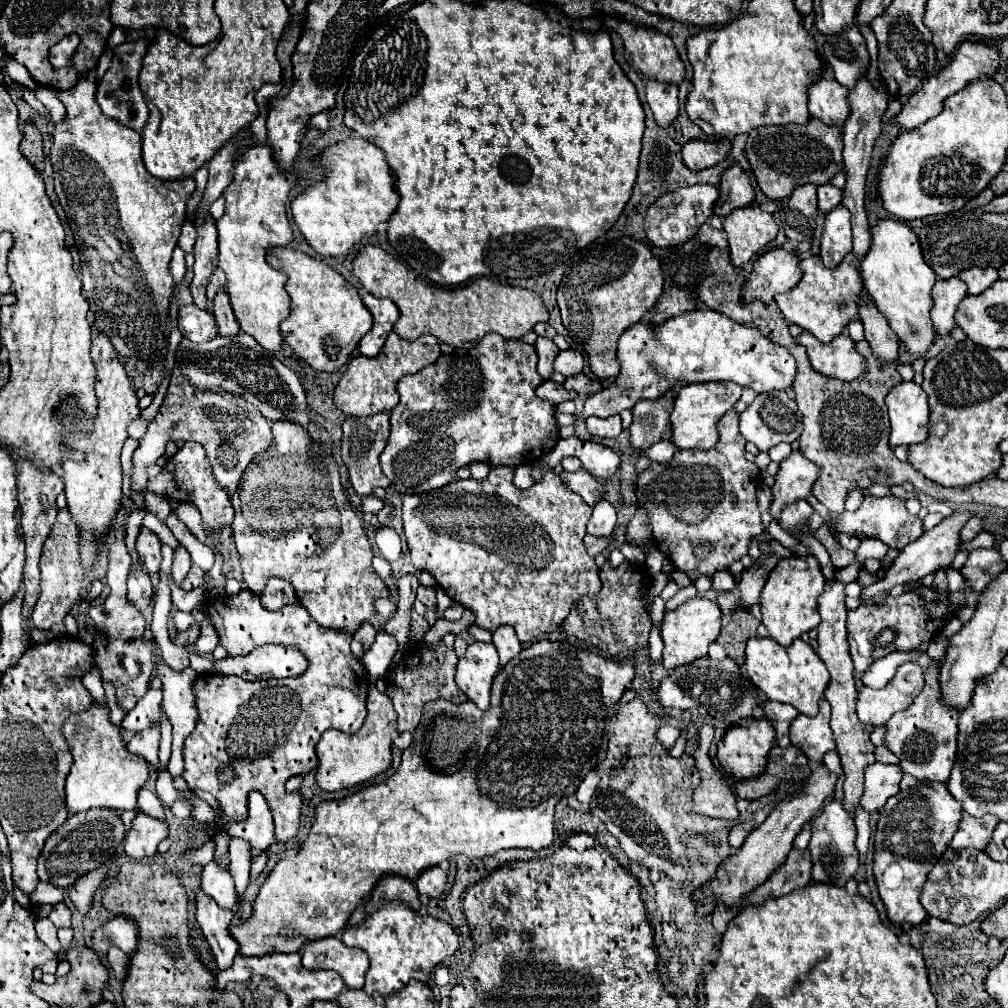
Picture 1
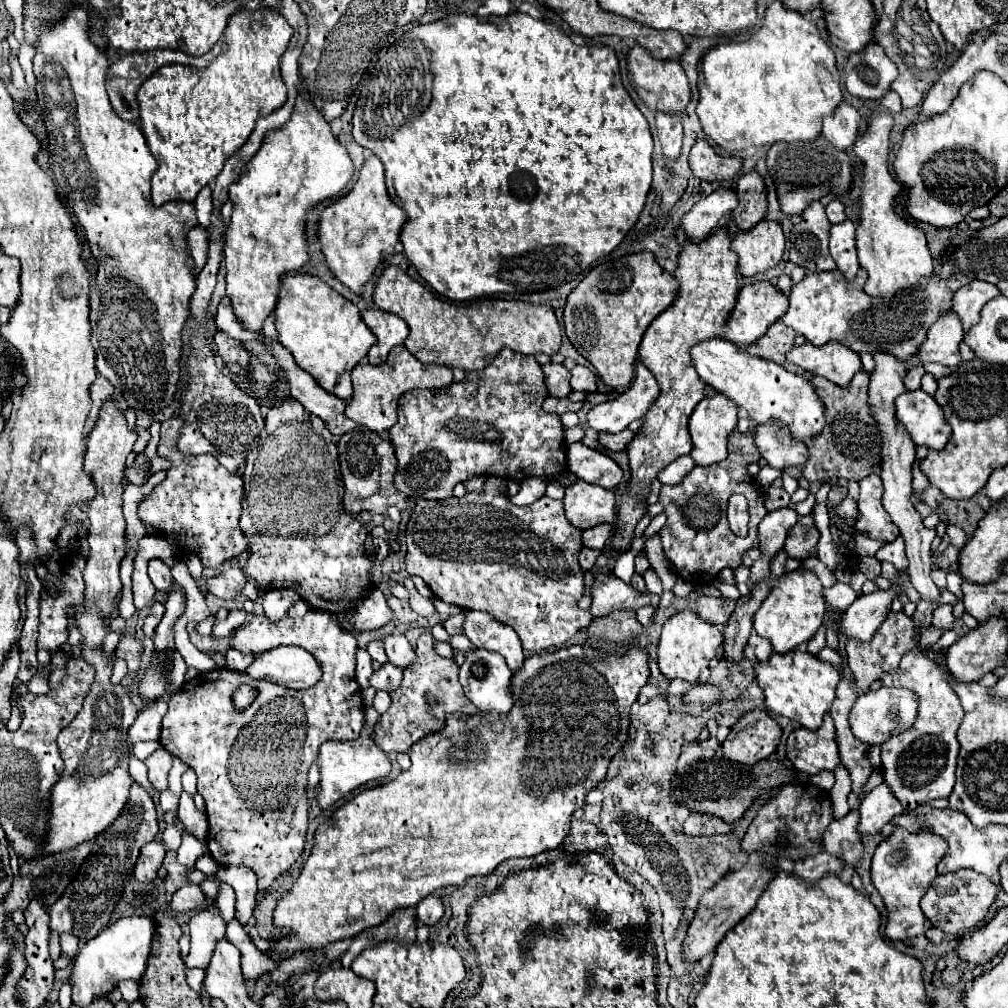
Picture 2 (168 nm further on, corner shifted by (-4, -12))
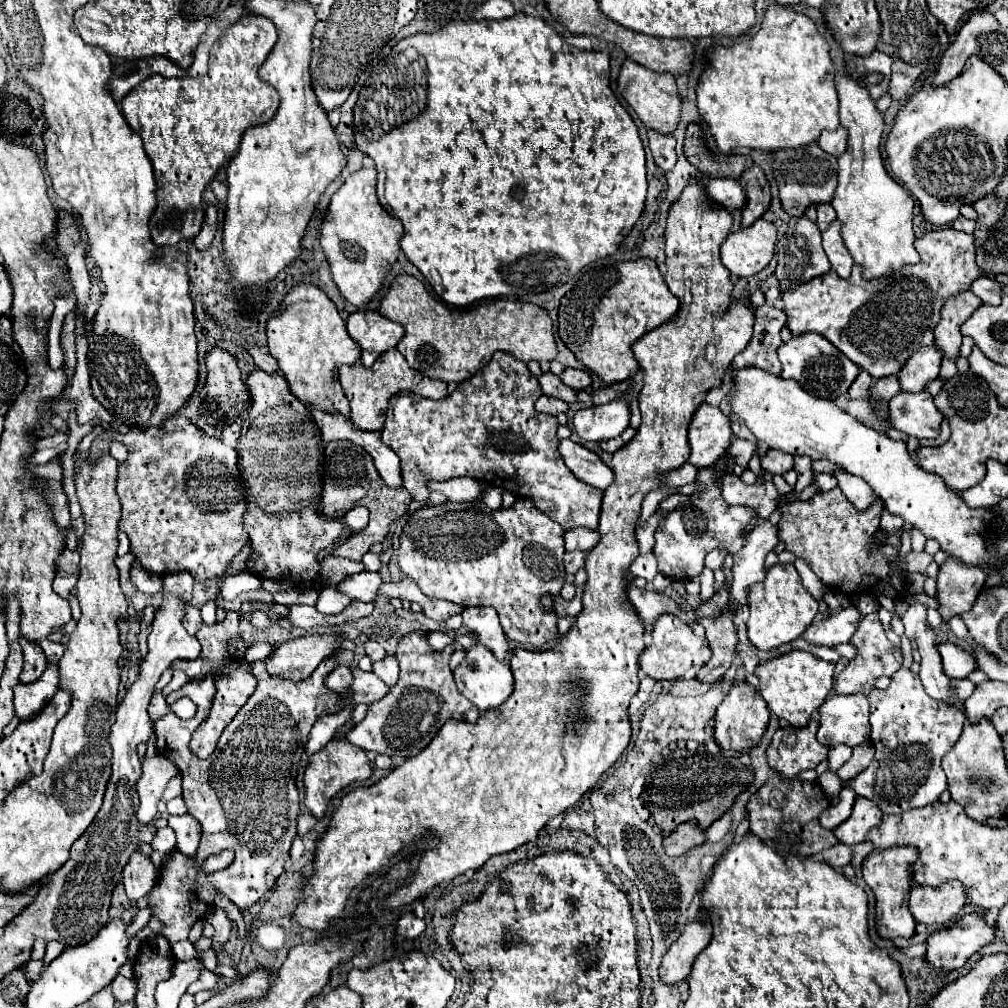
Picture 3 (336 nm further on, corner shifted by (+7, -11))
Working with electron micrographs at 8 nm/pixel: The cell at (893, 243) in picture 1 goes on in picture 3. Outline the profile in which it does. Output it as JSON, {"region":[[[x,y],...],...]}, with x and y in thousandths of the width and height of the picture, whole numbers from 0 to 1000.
{"region":[[[835,74],[829,88],[831,88],[831,98],[833,98],[833,122],[841,128],[841,146],[831,156],[831,186],[825,197],[825,205],[829,207],[829,213],[835,219],[835,237],[837,237],[839,247],[843,249],[847,261],[855,265],[855,275],[863,279],[863,277],[877,275],[879,271],[887,271],[901,261],[913,259],[913,253],[907,247],[909,235],[905,229],[907,197],[877,168],[877,162],[873,156],[873,138],[877,130],[877,118],[875,118],[875,112],[869,108],[867,100],[863,98],[861,90],[853,86],[849,80],[845,80],[841,74]]]}

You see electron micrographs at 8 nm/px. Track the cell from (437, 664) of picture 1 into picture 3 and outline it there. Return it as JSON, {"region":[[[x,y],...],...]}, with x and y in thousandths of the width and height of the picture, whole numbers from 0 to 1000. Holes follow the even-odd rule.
{"region":[[[409,626],[397,634],[393,652],[397,656],[397,674],[387,688],[365,701],[363,711],[343,729],[343,733],[361,745],[379,747],[385,751],[409,751],[423,741],[444,713],[470,717],[476,705],[456,689],[450,682],[448,666],[444,660],[448,642],[433,648],[423,638],[423,626]],[[393,711],[393,717],[387,717]]]}

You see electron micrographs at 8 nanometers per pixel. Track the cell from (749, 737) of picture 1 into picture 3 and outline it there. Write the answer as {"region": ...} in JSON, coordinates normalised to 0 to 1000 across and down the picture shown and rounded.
{"region":[[[730,678],[710,705],[708,735],[716,745],[732,745],[732,747],[738,743],[744,745],[754,737],[756,729],[760,727],[762,713],[764,713],[764,705],[756,695],[756,691],[752,689],[752,686],[742,678]]]}

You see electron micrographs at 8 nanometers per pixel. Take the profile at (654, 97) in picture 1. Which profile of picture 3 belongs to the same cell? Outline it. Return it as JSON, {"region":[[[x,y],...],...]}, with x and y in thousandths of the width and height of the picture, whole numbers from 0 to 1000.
{"region":[[[643,130],[643,138],[645,138],[645,150],[647,156],[651,160],[651,164],[655,168],[665,168],[671,162],[671,138],[667,134],[657,134],[653,130]]]}

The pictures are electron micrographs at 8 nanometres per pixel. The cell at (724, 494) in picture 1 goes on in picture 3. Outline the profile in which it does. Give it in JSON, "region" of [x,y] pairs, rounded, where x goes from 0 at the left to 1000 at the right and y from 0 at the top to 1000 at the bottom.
{"region":[[[710,461],[700,463],[700,465],[692,465],[692,473],[690,473],[690,481],[692,487],[685,491],[685,497],[679,501],[673,501],[667,509],[663,509],[659,513],[659,517],[653,519],[653,525],[649,529],[651,533],[651,541],[649,541],[649,551],[653,555],[653,566],[665,574],[673,574],[673,576],[683,576],[690,570],[696,568],[698,564],[698,553],[714,543],[720,545],[722,549],[732,549],[740,535],[738,535],[738,527],[742,523],[742,519],[750,513],[750,507],[738,501],[722,501],[716,495],[716,475],[710,473]]]}

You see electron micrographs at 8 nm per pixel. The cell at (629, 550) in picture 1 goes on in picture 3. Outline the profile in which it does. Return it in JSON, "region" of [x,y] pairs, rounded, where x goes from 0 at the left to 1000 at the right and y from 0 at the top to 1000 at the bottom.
{"region":[[[647,511],[637,525],[631,525],[631,537],[633,537],[635,551],[641,551],[641,549],[647,547],[647,543],[649,543],[649,527],[651,527],[651,521],[653,521],[655,515],[659,515],[659,511]]]}

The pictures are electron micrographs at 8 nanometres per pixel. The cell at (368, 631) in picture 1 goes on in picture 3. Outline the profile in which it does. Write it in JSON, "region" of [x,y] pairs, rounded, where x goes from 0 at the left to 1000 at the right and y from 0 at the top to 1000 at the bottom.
{"region":[[[371,634],[361,636],[361,644],[363,644],[363,650],[365,650],[369,656],[377,656],[377,654],[381,654],[381,650],[383,650],[383,646],[379,644],[379,640],[377,640],[375,636],[371,636]]]}

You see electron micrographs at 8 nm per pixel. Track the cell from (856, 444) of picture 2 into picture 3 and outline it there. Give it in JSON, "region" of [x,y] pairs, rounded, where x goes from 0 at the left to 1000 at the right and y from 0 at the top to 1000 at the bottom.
{"region":[[[815,455],[815,457],[806,457],[806,471],[810,473],[812,469],[829,469],[829,467],[837,467],[837,463],[831,463],[829,459],[825,459],[825,457],[819,457],[819,455]]]}

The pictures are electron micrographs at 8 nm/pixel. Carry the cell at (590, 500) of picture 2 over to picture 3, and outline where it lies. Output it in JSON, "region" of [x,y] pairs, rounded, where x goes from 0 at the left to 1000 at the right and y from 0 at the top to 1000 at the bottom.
{"region":[[[500,348],[490,350],[486,360],[480,362],[478,368],[458,378],[452,388],[440,396],[429,398],[407,388],[393,390],[385,398],[379,438],[397,453],[401,485],[409,491],[409,495],[423,499],[427,491],[427,477],[444,477],[462,471],[488,483],[508,487],[512,491],[516,489],[516,493],[526,493],[530,499],[534,499],[534,505],[544,509],[552,519],[556,519],[560,527],[569,523],[593,525],[597,487],[581,483],[581,479],[573,479],[573,475],[569,475],[569,471],[562,467],[562,461],[554,451],[552,414],[538,412],[530,406],[530,400],[536,392],[536,380],[524,368],[522,360]]]}

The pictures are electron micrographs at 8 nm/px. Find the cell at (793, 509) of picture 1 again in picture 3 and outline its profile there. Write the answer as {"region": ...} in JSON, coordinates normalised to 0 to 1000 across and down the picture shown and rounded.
{"region":[[[827,483],[819,489],[812,487],[802,497],[778,499],[774,501],[774,505],[776,505],[776,515],[772,519],[774,523],[772,533],[780,541],[780,547],[788,549],[792,555],[798,555],[804,561],[804,564],[813,572],[813,576],[817,576],[823,584],[829,584],[835,588],[851,588],[851,586],[867,588],[869,584],[873,584],[881,592],[889,592],[895,588],[897,580],[893,570],[881,563],[881,555],[871,547],[873,539],[867,537],[867,529],[871,527],[871,519],[873,519],[875,499],[867,499],[867,503],[863,503],[861,507],[849,507],[847,501],[833,487],[833,483]]]}

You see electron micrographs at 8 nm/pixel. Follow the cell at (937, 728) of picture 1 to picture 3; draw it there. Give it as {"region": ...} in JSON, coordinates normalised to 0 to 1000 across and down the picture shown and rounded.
{"region":[[[897,662],[883,672],[879,686],[865,684],[861,693],[869,749],[859,765],[837,779],[845,781],[849,789],[867,795],[877,807],[897,807],[931,795],[933,787],[938,785],[938,769],[933,755],[954,727],[958,713],[954,703],[923,693],[913,672]]]}

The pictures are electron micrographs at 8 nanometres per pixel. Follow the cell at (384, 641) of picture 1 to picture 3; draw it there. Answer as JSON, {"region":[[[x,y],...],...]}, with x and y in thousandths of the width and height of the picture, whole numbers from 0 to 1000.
{"region":[[[351,664],[351,678],[349,678],[349,688],[347,693],[351,693],[353,697],[371,697],[375,693],[379,693],[381,689],[385,689],[387,682],[383,678],[379,678],[379,674],[375,674],[375,670],[371,670],[369,666],[359,666],[359,664]]]}

